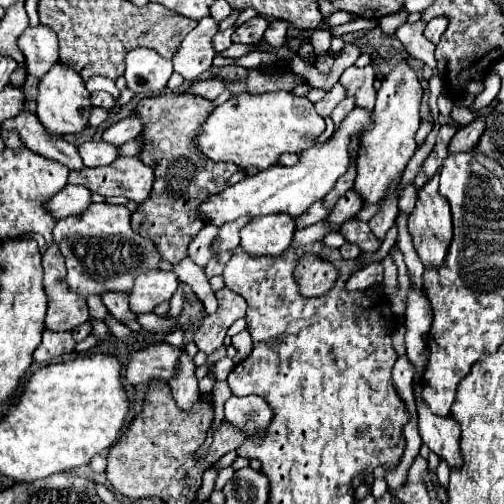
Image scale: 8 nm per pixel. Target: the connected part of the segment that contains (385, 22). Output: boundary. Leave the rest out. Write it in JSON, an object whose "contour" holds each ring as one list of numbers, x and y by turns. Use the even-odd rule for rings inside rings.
{"contour":[[398,10,398,12,394,12,394,14,388,14,388,16,380,18,378,22,380,22,380,28,382,28,384,32,388,32,388,36,394,36,394,32,407,21,407,18,408,12]]}

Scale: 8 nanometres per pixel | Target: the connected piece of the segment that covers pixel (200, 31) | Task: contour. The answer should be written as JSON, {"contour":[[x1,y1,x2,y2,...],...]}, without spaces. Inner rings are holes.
{"contour":[[202,18,198,26,182,40,182,46,172,60,174,72,182,74,188,80,194,80,202,72,206,72,216,56,216,50,212,48,212,38,218,34,218,30,220,28,214,18]]}

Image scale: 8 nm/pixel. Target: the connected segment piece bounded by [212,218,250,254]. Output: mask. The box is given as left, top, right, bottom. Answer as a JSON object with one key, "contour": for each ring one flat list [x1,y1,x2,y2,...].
{"contour":[[238,218,232,222,226,222,224,226,220,226,220,232,216,236,218,244,214,246,214,254,224,252,224,250,234,250,240,244,240,230,250,222,250,218]]}

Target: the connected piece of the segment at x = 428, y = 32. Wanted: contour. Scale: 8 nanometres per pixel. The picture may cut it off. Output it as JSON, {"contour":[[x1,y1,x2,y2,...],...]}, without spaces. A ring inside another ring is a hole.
{"contour":[[434,18,426,24,426,30,424,30,424,36,432,42,432,44,438,44,440,42,440,36,444,34,448,26,448,20,446,18]]}

